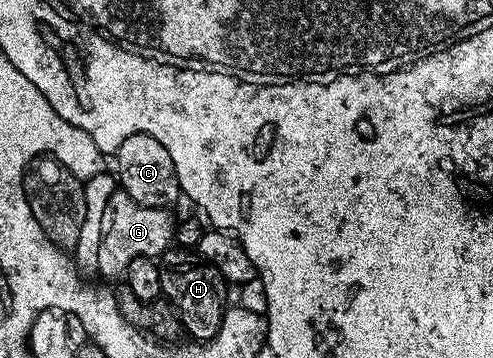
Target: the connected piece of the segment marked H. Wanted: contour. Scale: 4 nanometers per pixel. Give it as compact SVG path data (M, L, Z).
M167 249L158 262L162 298L178 311L183 331L195 342L208 342L220 331L222 316L227 310L228 283L223 274L201 254L190 250Z

